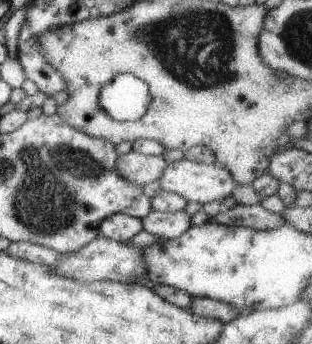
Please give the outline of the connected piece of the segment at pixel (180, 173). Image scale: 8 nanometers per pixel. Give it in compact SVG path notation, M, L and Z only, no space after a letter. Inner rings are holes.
M187 159L172 162L159 179L162 190L182 196L187 203L204 205L223 201L237 186L234 176L222 166Z

